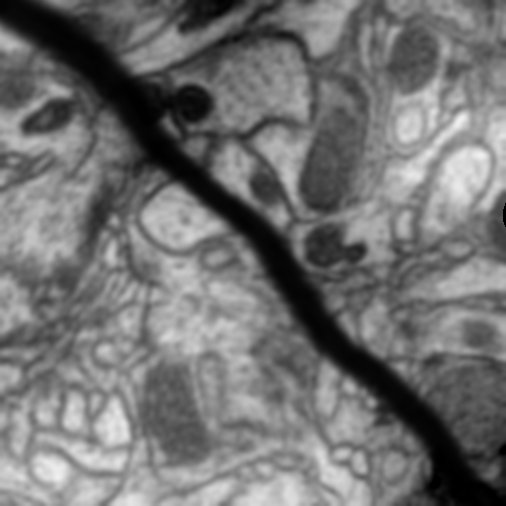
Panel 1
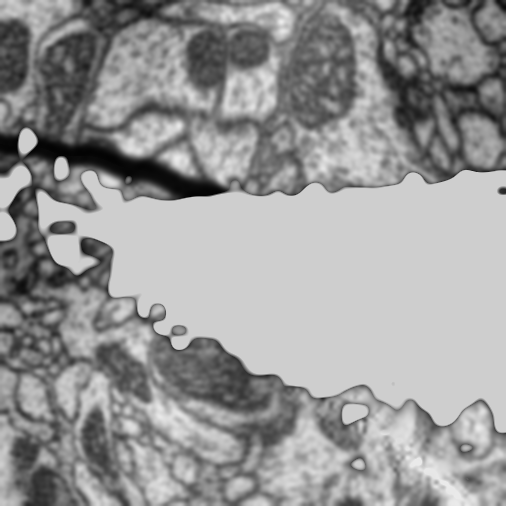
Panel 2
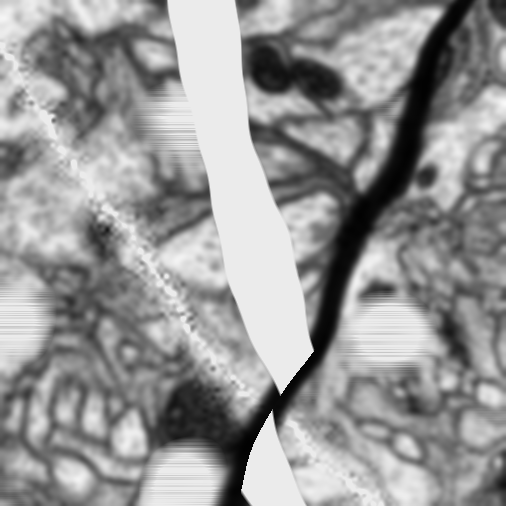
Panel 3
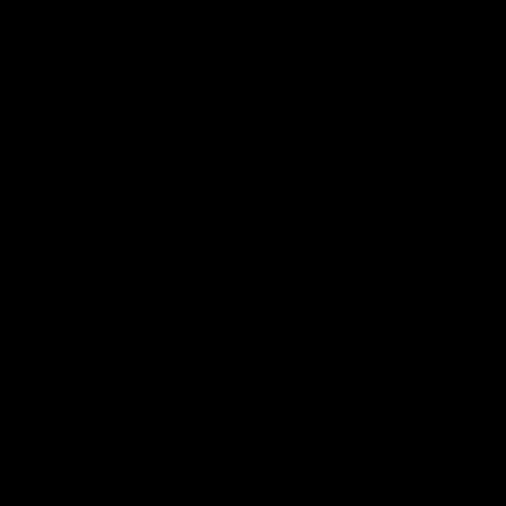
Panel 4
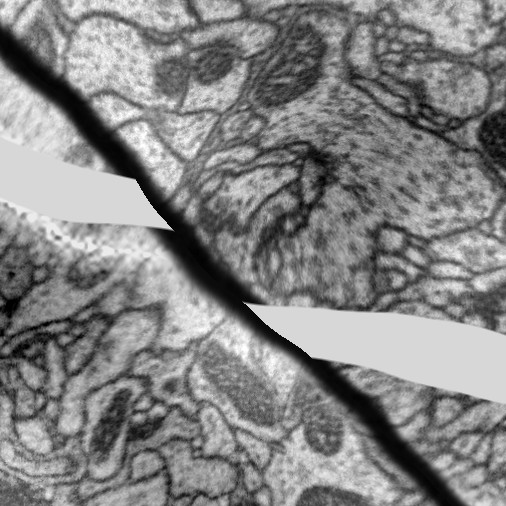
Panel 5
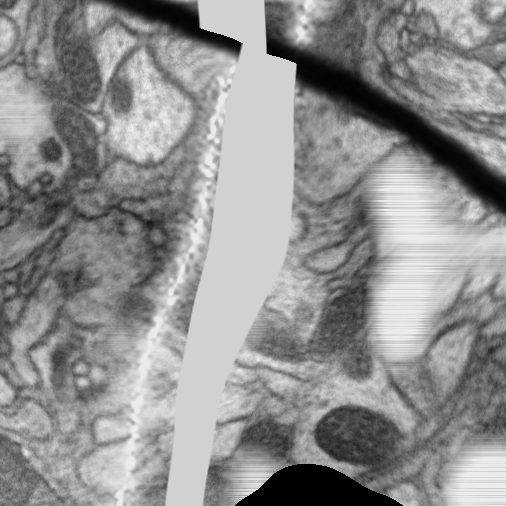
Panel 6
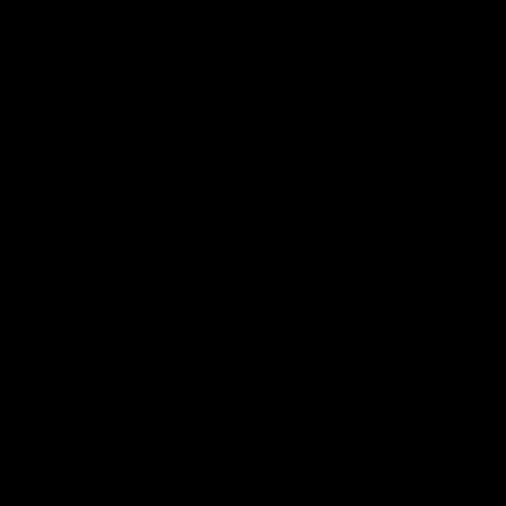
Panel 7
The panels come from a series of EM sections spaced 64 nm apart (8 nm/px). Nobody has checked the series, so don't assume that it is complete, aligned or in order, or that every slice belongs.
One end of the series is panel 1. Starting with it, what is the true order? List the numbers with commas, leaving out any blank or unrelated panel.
1, 3, 6, 5, 2

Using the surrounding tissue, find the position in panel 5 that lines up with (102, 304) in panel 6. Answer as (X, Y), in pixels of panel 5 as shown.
(185, 347)

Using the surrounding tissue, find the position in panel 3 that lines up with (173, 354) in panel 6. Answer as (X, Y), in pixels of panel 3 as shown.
(315, 406)

